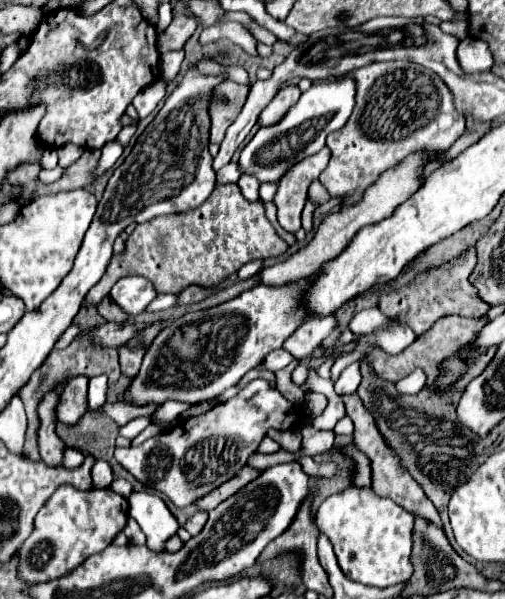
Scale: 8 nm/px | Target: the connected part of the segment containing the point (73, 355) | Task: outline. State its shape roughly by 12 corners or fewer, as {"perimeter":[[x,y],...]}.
{"perimeter":[[83,331],[53,349],[20,397],[27,411],[25,455],[39,459],[35,405],[59,377],[105,373],[119,379],[117,349],[95,345]]}

